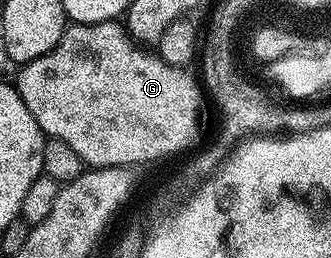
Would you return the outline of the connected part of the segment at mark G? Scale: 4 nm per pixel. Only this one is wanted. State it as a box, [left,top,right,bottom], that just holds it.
[16,22,204,168]

